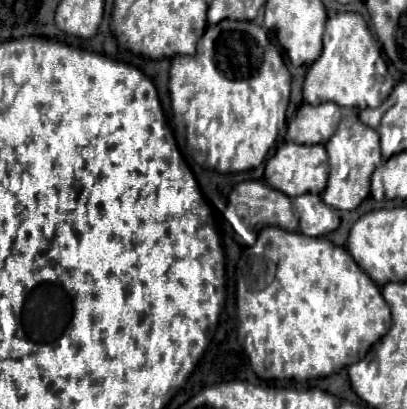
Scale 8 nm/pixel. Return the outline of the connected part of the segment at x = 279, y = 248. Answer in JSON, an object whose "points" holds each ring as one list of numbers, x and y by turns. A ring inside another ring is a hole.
{"points":[[279,227,261,229,256,243,243,250,236,268,236,301,238,326,241,326,238,336,246,337,243,350,263,380,301,382,339,372,359,362,391,328,389,306,379,286,355,264,345,248,335,246,327,238,309,238,301,232,287,232],[269,261,274,265,267,267]]}

